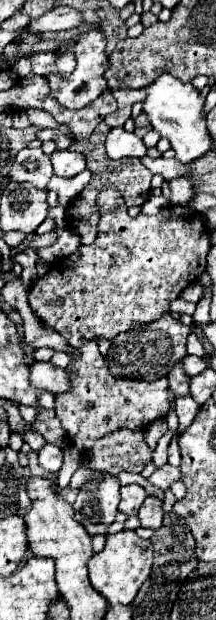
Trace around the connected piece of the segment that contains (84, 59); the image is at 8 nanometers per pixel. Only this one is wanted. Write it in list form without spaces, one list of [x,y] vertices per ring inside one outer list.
[[[94,28],[94,30],[82,34],[82,36],[76,40],[76,48],[65,49],[61,47],[55,51],[57,54],[64,52],[76,54],[77,64],[70,78],[60,80],[60,78],[56,78],[56,76],[48,76],[48,84],[50,84],[52,96],[54,96],[64,108],[70,108],[70,110],[84,108],[86,104],[90,104],[92,100],[96,100],[96,98],[106,90],[106,80],[102,78],[102,74],[104,74],[104,70],[106,70],[108,56],[104,54],[104,48],[106,48],[106,38],[104,38],[104,34],[102,34],[98,28]]]

